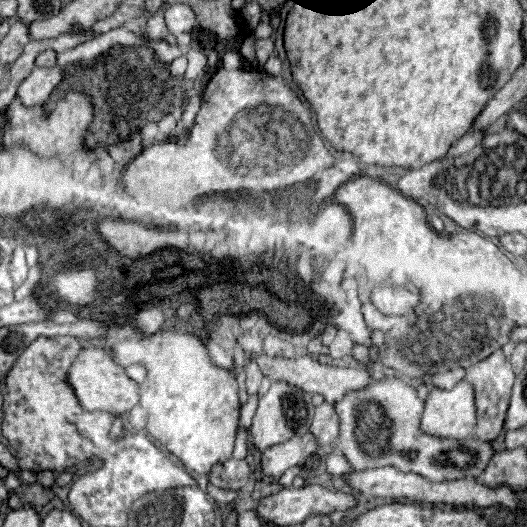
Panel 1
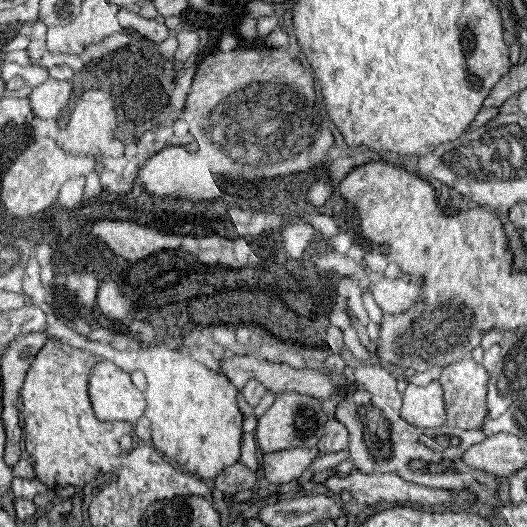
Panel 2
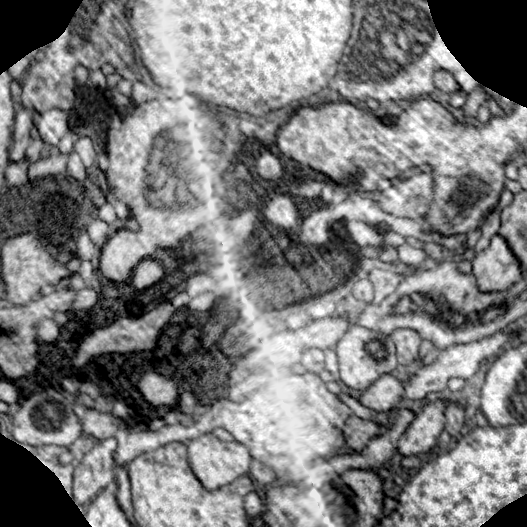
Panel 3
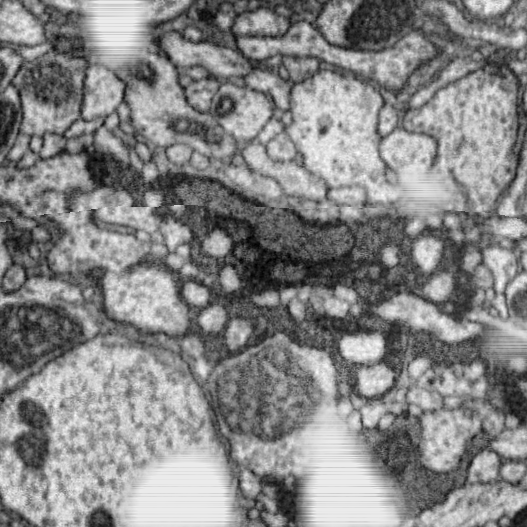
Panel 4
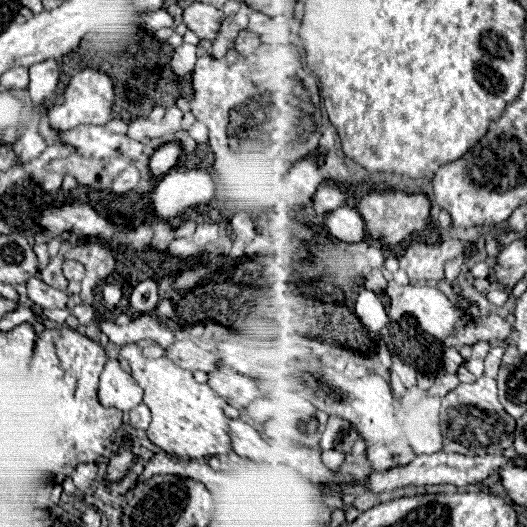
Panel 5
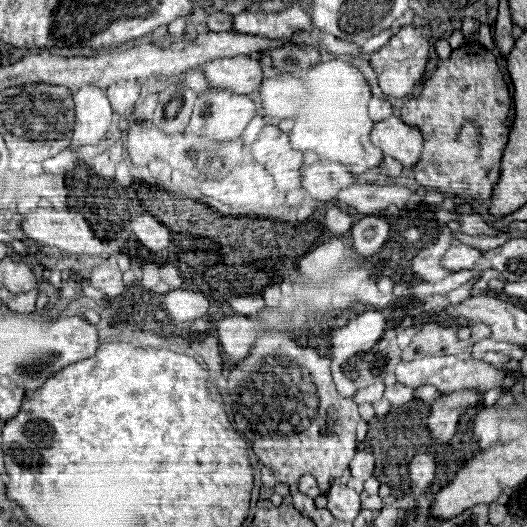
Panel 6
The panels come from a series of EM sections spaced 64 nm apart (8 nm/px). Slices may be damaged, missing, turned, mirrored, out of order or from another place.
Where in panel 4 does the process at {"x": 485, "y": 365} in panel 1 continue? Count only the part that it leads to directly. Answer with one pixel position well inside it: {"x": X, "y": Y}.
{"x": 50, "y": 89}

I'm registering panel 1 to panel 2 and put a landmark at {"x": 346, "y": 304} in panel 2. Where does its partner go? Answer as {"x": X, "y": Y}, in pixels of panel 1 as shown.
{"x": 351, "y": 317}

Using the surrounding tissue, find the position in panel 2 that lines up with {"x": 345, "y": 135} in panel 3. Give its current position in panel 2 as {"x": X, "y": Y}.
{"x": 401, "y": 205}

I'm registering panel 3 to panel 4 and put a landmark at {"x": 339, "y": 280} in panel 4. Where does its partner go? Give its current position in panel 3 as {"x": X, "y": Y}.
{"x": 210, "y": 308}

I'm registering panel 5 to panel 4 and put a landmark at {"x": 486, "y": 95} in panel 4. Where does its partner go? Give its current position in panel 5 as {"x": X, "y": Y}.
{"x": 59, "y": 453}

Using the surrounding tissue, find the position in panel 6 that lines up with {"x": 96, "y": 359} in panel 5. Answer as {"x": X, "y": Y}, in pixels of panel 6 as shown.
{"x": 431, "y": 171}

